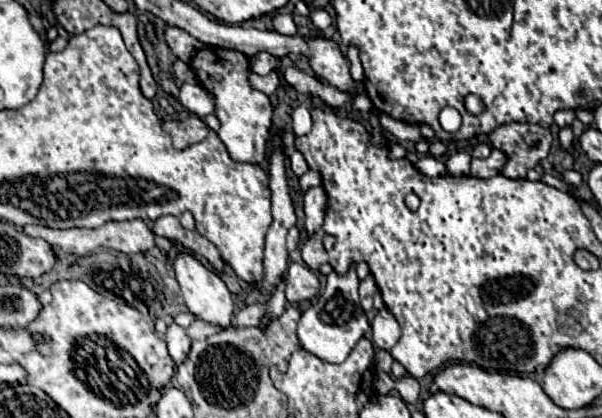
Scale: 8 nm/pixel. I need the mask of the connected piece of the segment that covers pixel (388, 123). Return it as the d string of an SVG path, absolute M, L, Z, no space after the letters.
M373 109L371 115L377 115L381 127L387 129L389 133L393 133L393 137L397 137L399 141L421 141L423 139L417 125L409 125L409 123L403 123L403 121L395 121L393 117L389 117L385 113L377 113L377 109Z

